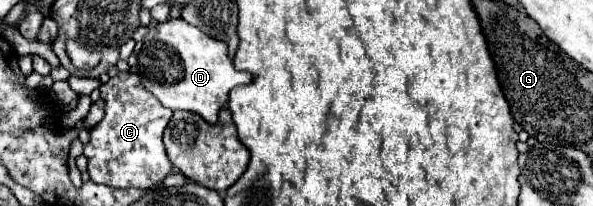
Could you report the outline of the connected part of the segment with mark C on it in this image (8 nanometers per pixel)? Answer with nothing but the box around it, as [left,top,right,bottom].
[84,71,174,189]

